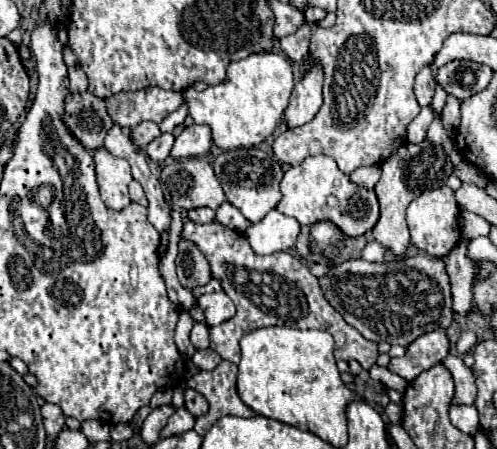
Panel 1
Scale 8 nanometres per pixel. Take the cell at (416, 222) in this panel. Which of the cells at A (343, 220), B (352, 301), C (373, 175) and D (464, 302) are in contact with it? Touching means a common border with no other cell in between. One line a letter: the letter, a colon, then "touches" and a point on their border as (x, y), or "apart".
A: apart
B: touches (430, 255)
C: apart
D: touches (451, 248)

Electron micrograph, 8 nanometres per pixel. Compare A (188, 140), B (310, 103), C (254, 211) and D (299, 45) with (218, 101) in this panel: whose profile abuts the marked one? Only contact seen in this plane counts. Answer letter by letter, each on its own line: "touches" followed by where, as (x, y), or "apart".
A: touches (208, 126)
B: touches (287, 104)
C: touches (240, 148)
D: touches (287, 58)

